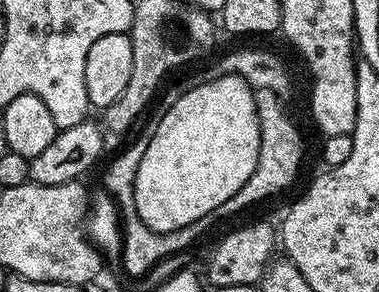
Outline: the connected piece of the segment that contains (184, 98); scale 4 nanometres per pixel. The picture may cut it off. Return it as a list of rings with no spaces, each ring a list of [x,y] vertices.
[[[223,75],[215,80],[201,81],[198,84],[198,87],[193,87],[190,91],[183,92],[162,113],[161,120],[156,120],[154,136],[151,137],[140,161],[138,161],[134,179],[135,209],[138,210],[138,215],[142,219],[143,225],[153,231],[157,231],[159,234],[169,234],[173,230],[183,229],[184,226],[189,225],[191,222],[199,221],[201,217],[206,217],[207,213],[211,213],[213,209],[218,209],[219,205],[223,205],[223,201],[231,201],[231,197],[235,197],[235,193],[239,193],[239,189],[243,189],[243,185],[247,185],[247,181],[251,177],[251,173],[255,173],[255,165],[259,161],[261,130],[259,129],[259,117],[257,116],[257,97],[253,88],[237,75]]]

